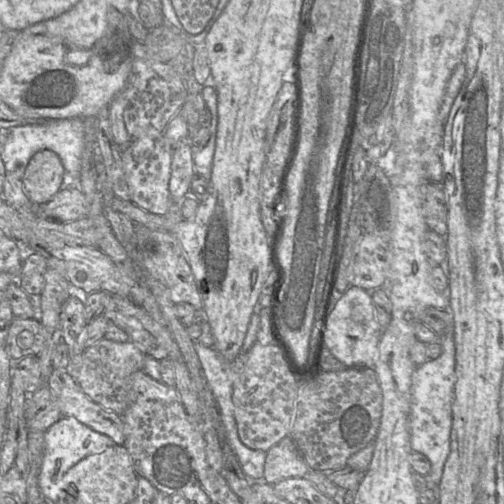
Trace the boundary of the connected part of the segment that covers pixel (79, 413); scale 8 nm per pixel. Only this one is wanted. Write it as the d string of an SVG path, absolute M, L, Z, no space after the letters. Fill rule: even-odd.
M53 368L46 385L64 416L73 416L92 430L110 437L116 444L125 442L122 416L92 401L66 369Z

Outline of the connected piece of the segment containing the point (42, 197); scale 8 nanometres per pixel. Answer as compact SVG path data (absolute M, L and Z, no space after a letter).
M42 149L30 158L22 176L23 189L35 204L49 201L64 185L65 170L59 156Z

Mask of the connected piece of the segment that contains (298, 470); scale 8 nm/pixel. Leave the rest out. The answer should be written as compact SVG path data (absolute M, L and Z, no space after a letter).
M284 437L266 452L263 481L274 485L288 478L302 478L309 472L295 442Z

